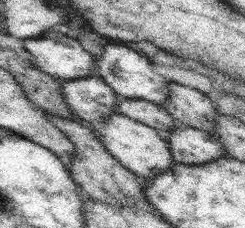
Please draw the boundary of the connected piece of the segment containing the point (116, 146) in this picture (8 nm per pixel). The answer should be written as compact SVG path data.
M116 112L95 126L93 132L111 158L137 177L148 179L158 176L168 171L174 164L169 144L156 131Z

